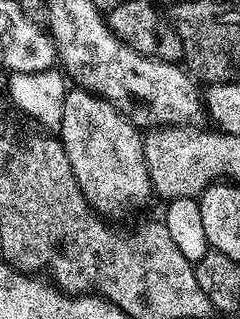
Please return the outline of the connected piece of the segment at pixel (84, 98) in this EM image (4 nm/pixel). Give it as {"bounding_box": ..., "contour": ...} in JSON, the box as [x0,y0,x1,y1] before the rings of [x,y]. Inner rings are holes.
{"bounding_box":[58,89,154,219],"contour":[[[71,89],[63,105],[58,139],[70,160],[82,196],[105,219],[124,218],[154,198],[141,131],[104,98],[87,90]]]}

